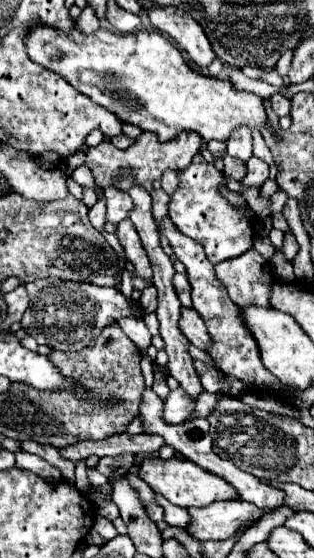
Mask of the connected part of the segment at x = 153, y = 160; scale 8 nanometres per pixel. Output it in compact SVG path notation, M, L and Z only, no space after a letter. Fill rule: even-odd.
M141 133L135 143L127 149L117 149L111 145L111 141L103 141L97 147L87 149L87 159L85 163L91 167L95 181L101 189L115 187L119 191L129 191L135 185L147 185L155 183L161 179L161 175L171 169L171 171L183 171L191 165L191 159L195 153L199 153L201 139L199 135L177 135L171 141L159 141L157 135L151 133Z

